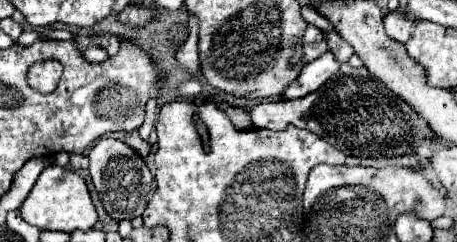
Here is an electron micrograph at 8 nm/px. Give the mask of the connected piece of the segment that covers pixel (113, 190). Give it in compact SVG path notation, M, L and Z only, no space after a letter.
M101 138L97 140L97 144L91 148L89 152L89 174L93 180L95 190L99 192L99 198L107 210L107 214L111 218L115 218L117 222L121 220L133 220L137 216L141 216L141 212L145 210L149 196L151 196L151 184L153 184L153 176L147 168L147 164L143 162L143 158L139 154L135 154L135 150L131 150L125 142L115 140L115 138Z

